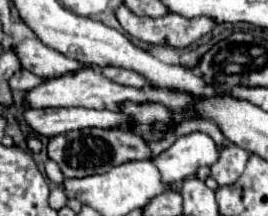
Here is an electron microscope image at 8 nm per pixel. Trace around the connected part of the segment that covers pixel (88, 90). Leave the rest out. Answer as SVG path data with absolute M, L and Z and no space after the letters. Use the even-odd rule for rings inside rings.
M84 68L78 70L76 74L68 74L68 78L50 78L46 82L42 82L40 86L26 90L24 92L24 102L30 108L58 108L58 106L82 106L82 108L94 108L94 110L118 110L118 106L126 100L132 102L162 102L166 104L170 110L178 110L178 108L188 108L194 98L186 92L174 92L174 90L164 90L164 88L128 88L128 86L120 86L108 78L102 76L100 70L96 68Z

